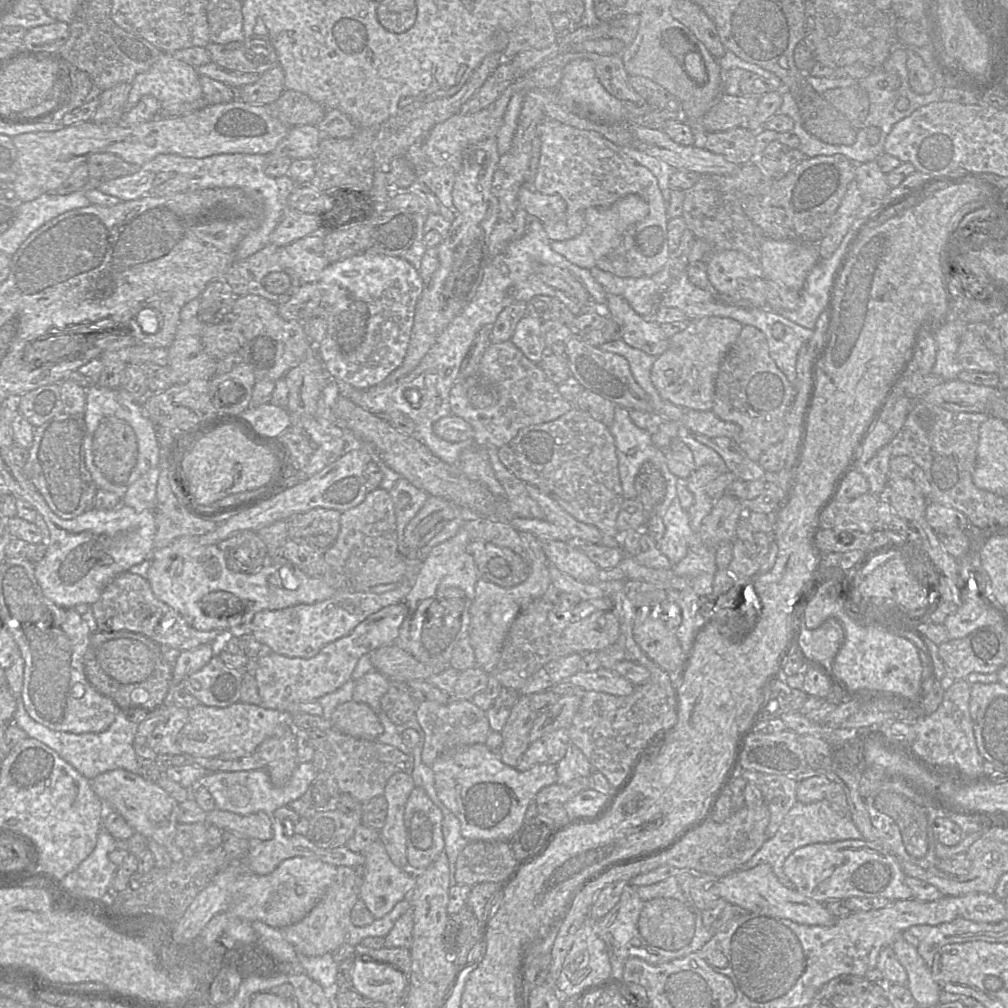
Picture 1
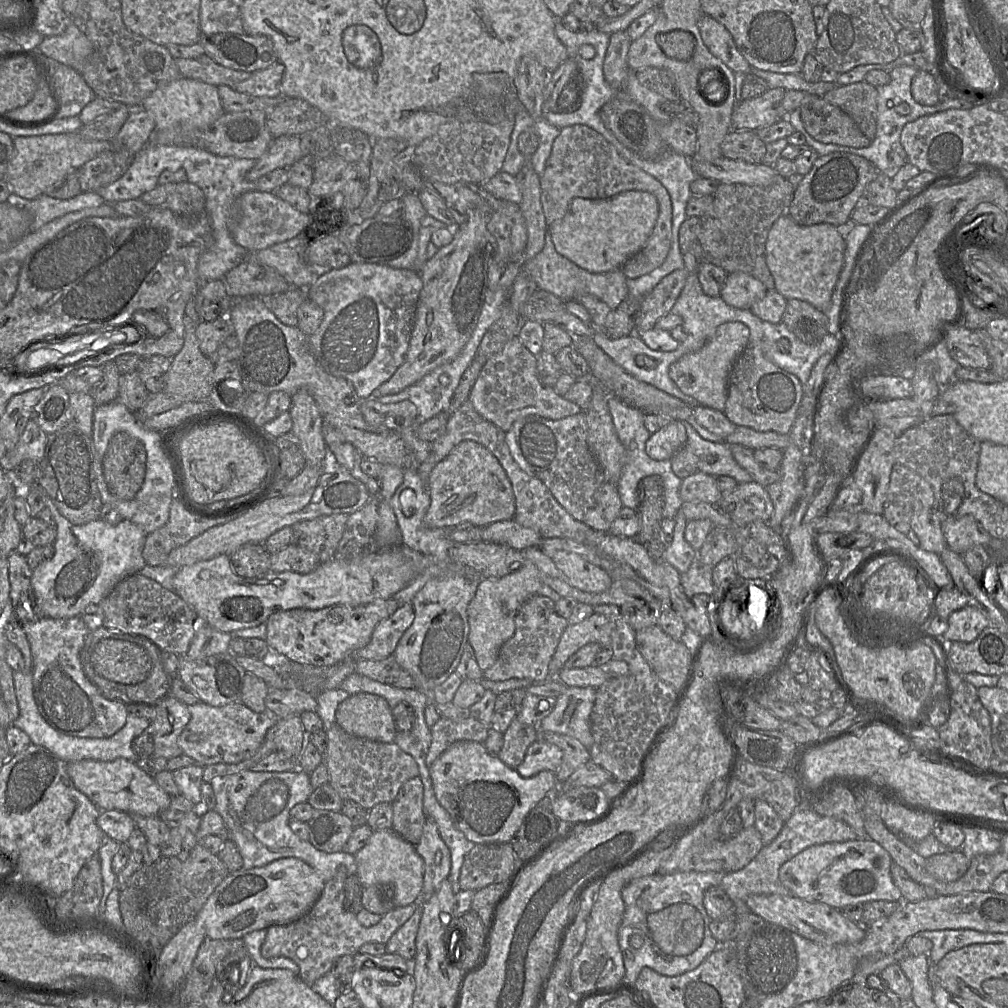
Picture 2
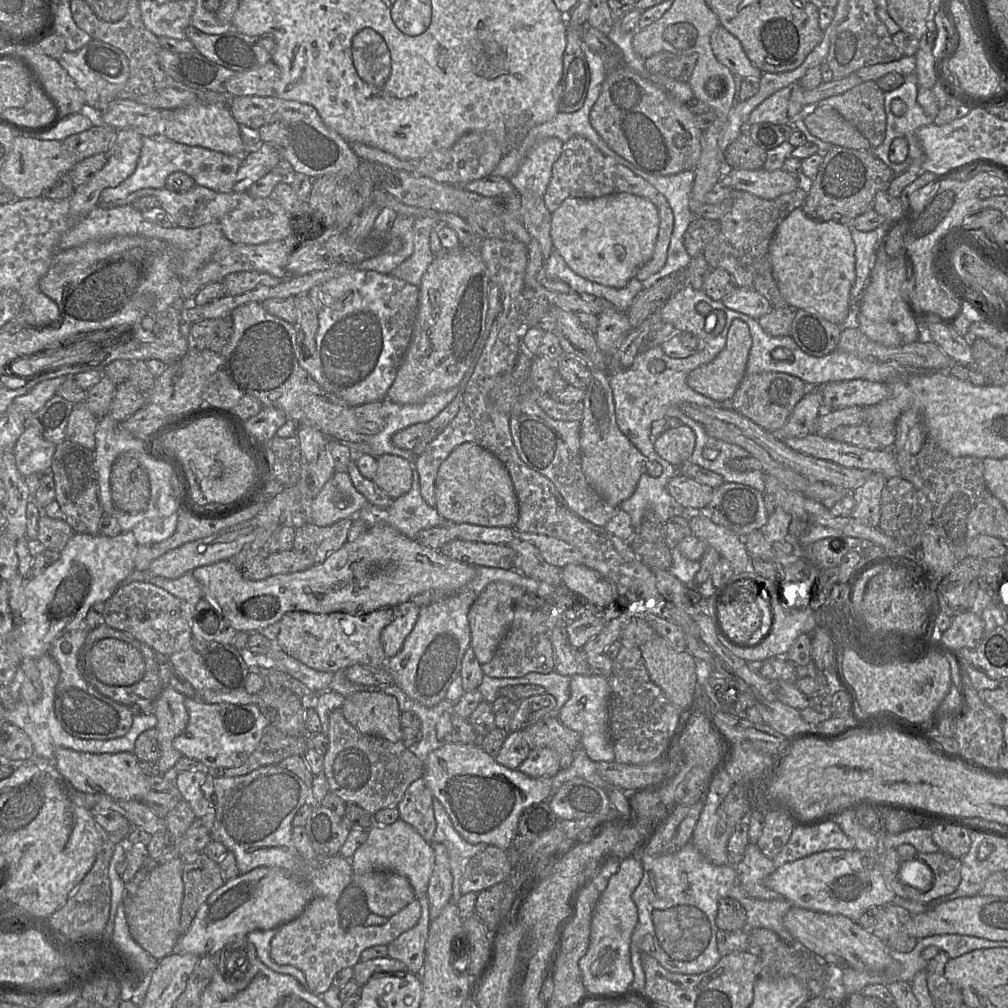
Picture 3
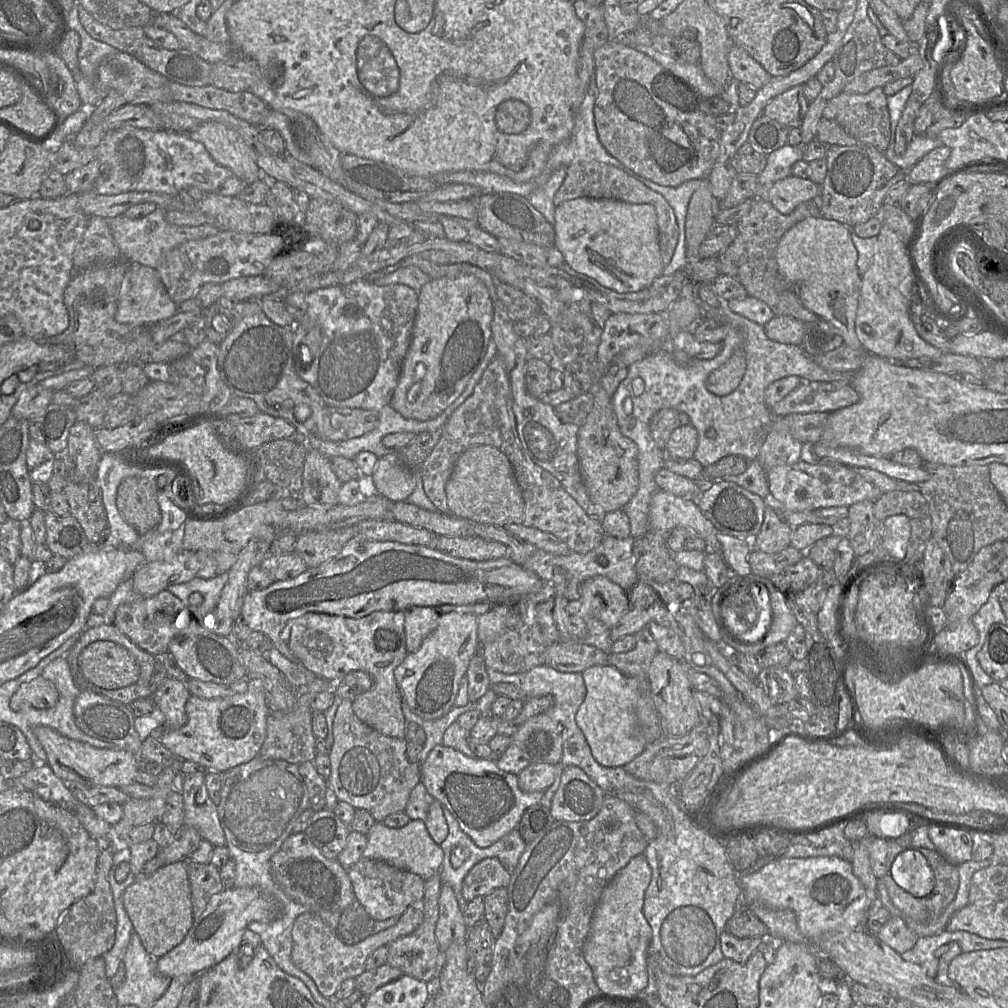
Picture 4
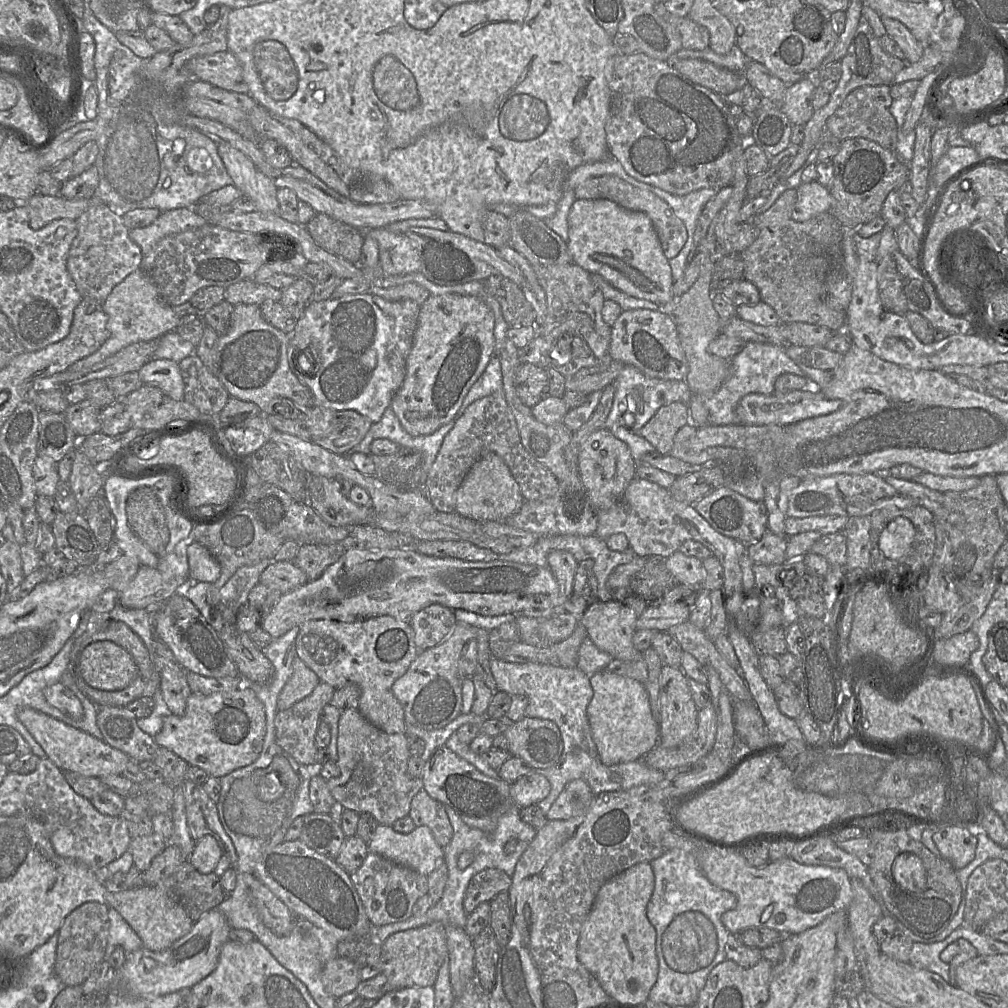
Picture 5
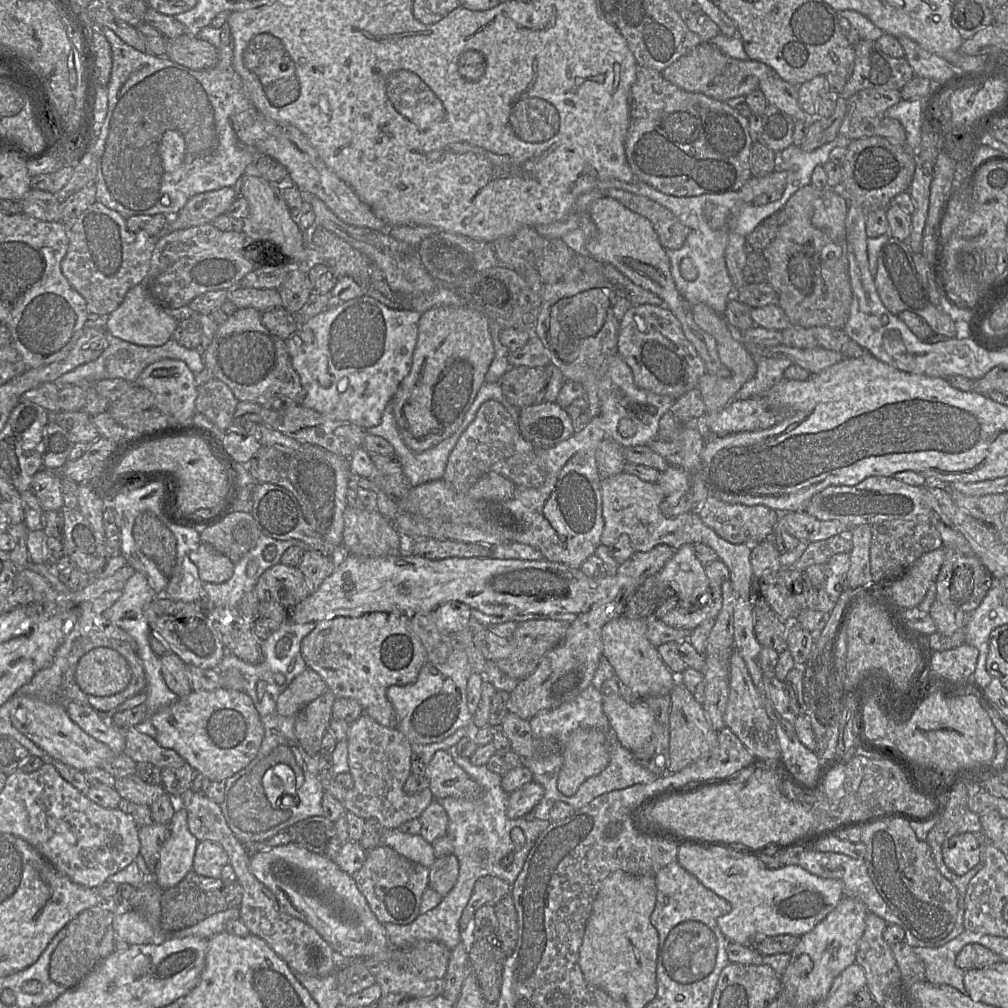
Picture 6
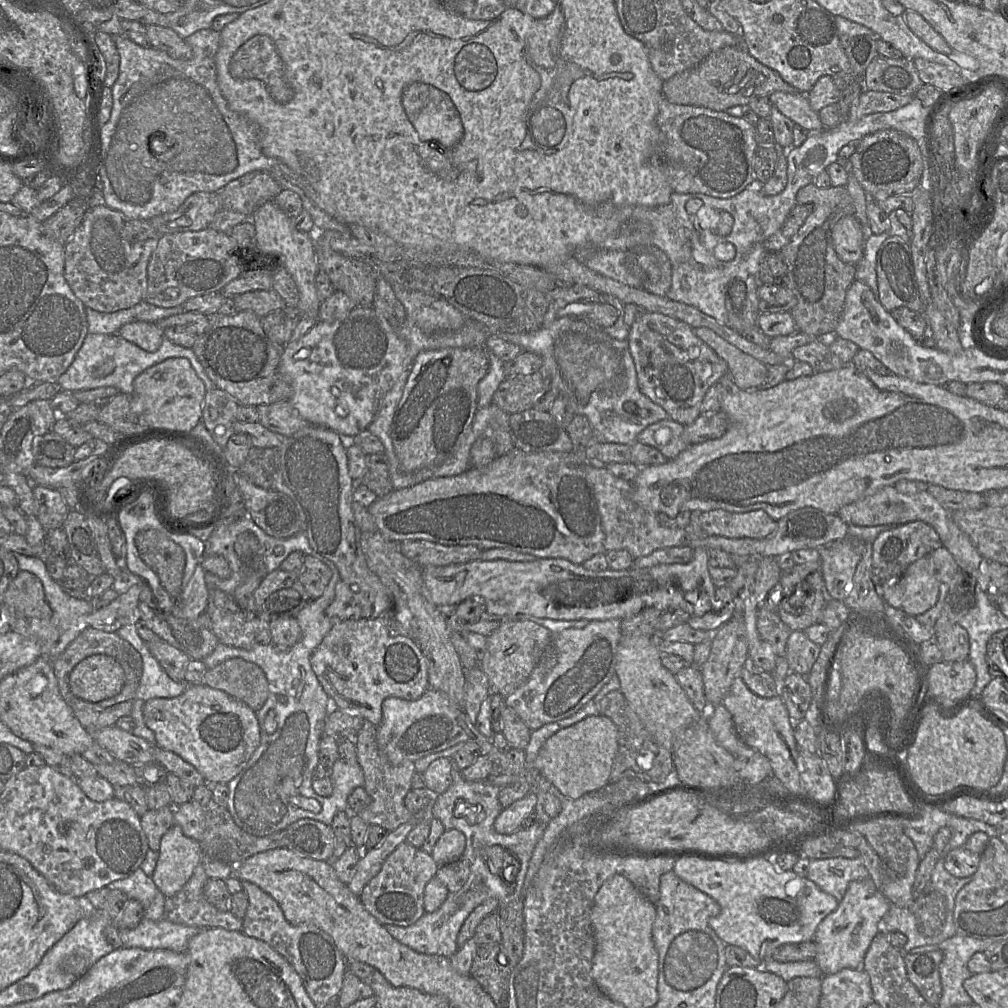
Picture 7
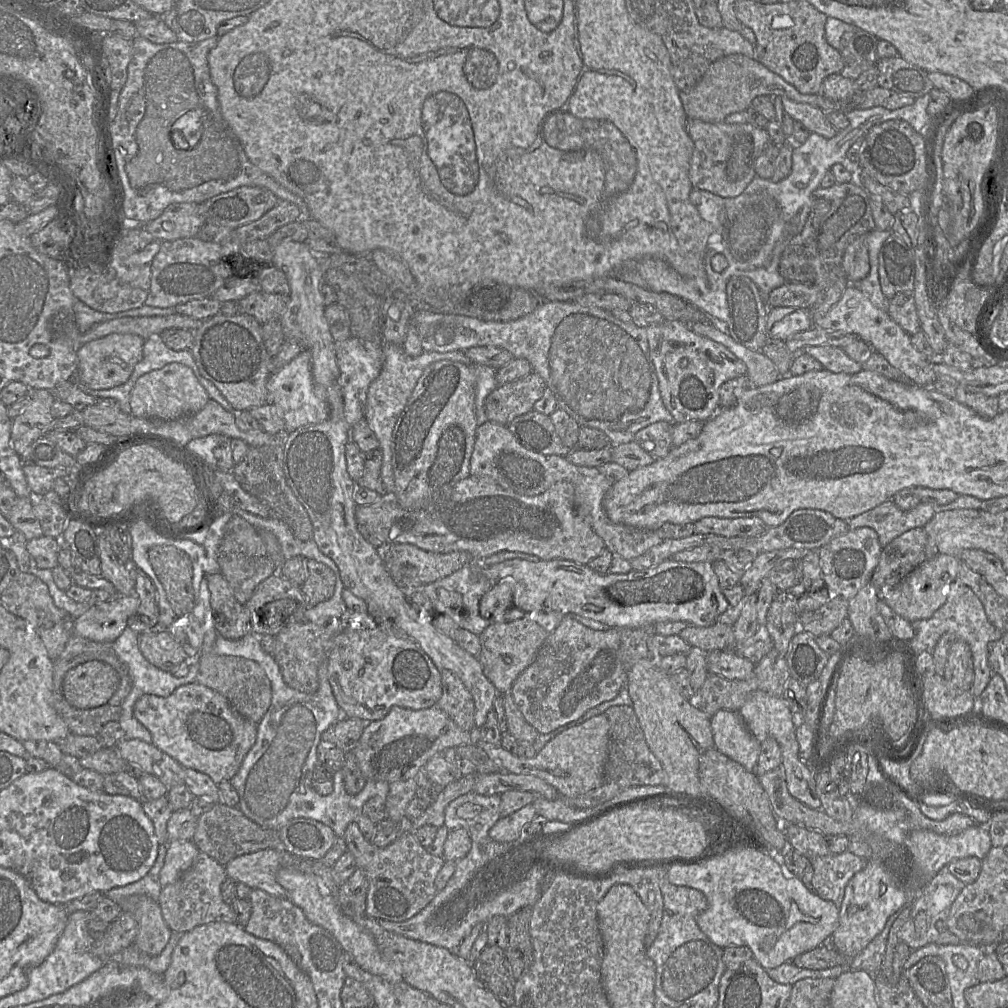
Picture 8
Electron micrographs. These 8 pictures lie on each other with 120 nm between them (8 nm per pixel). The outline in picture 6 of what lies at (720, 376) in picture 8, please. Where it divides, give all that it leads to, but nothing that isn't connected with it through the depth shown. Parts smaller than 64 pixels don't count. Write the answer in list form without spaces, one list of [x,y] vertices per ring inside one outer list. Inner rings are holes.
[[[639,305],[630,308],[620,321],[617,353],[631,368],[637,387],[675,399],[695,389],[700,377],[706,373],[705,364],[685,337],[681,323],[666,307]]]

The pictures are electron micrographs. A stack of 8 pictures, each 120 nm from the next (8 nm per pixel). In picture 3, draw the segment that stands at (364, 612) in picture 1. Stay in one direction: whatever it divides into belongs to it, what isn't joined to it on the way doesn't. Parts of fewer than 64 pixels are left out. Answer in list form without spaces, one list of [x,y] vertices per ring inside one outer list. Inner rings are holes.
[[[392,607],[359,616],[342,612],[329,614],[287,612],[279,621],[280,630],[275,644],[288,655],[321,672],[336,673],[354,664],[383,668],[386,667],[389,658],[385,655],[381,643],[381,631],[393,620],[394,608]],[[342,619],[347,619],[354,624],[355,631],[351,635],[346,634],[341,628]]]

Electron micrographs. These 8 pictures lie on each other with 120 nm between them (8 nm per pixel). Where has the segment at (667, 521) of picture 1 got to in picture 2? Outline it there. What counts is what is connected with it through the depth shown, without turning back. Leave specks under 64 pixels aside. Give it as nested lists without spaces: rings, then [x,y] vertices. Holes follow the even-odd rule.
[[[681,509],[673,519],[675,521],[673,538],[670,544],[666,546],[662,559],[682,574],[686,572],[694,560],[697,559],[697,552],[684,538],[684,530],[688,520]]]

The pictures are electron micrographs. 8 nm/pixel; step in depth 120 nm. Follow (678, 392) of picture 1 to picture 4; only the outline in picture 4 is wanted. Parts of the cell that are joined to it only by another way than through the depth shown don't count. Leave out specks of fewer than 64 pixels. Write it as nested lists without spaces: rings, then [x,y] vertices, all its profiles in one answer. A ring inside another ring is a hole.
[[[735,348],[731,357],[721,367],[709,374],[706,388],[716,396],[727,396],[736,390],[746,370],[745,352]]]

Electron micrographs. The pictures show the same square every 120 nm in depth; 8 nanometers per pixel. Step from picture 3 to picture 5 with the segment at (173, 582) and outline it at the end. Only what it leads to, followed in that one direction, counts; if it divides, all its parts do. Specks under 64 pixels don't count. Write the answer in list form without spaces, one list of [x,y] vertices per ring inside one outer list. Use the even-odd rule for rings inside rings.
[[[265,559],[257,564],[238,568],[220,588],[215,588],[214,583],[189,580],[188,578],[185,583],[177,588],[176,593],[184,594],[191,600],[205,620],[218,633],[224,625],[237,622],[239,608],[247,602],[250,590],[260,582],[261,573],[271,562],[272,560]]]

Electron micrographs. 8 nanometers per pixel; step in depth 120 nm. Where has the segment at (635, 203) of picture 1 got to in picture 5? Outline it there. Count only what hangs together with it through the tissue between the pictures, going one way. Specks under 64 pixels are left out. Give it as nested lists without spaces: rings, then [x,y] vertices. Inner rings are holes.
[[[577,199],[573,203],[570,212],[568,214],[568,229],[569,229],[568,230],[569,237],[566,244],[572,256],[573,262],[576,265],[588,271],[590,274],[599,274],[607,282],[609,282],[614,288],[630,296],[649,300],[651,302],[658,304],[662,308],[669,308],[671,306],[672,302],[674,301],[674,297],[671,291],[674,280],[671,273],[669,259],[667,259],[666,256],[664,255],[657,232],[652,224],[651,219],[648,217],[647,214],[640,211],[628,210],[608,199]]]

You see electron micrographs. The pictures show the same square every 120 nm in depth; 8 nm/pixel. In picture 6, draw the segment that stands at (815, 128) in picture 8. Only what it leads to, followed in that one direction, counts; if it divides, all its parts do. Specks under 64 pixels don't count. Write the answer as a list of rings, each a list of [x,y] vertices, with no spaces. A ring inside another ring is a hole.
[[[777,74],[761,80],[759,90],[770,105],[776,106],[795,121],[810,123],[813,120],[799,105],[798,86],[782,80]]]

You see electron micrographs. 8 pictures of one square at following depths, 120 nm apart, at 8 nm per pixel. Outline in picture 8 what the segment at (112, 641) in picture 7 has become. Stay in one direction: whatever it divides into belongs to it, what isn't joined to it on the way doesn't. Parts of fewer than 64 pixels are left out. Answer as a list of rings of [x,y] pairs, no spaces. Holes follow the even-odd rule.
[[[71,634],[64,650],[53,661],[53,704],[56,704],[56,700],[59,700],[59,693],[62,694],[61,681],[64,680],[66,672],[91,660],[104,661],[117,671],[120,684],[108,704],[121,706],[132,689],[132,680],[127,666],[115,653],[113,643],[95,642],[75,634]]]

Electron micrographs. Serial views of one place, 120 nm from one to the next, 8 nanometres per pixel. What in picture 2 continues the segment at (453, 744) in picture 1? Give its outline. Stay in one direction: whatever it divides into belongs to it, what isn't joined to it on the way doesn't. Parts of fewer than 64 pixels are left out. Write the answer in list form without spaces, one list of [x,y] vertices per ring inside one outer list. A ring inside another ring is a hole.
[[[470,715],[461,721],[441,717],[431,728],[432,742],[426,757],[430,765],[453,743],[475,741],[484,743],[489,728]]]

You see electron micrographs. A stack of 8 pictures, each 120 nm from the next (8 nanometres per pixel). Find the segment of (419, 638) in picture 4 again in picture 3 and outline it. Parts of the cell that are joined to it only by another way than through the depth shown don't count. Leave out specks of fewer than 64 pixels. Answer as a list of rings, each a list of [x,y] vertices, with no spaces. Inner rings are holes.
[[[412,601],[392,608],[394,608],[394,620],[381,631],[381,643],[387,658],[392,658],[402,649],[421,610],[421,607]]]

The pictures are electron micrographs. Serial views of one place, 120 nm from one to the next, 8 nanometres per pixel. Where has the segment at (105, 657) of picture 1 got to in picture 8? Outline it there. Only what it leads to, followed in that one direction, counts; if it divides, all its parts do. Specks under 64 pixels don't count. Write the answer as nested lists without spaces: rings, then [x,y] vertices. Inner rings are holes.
[[[91,660],[66,672],[62,692],[71,706],[90,709],[107,704],[119,684],[119,675],[110,664]]]

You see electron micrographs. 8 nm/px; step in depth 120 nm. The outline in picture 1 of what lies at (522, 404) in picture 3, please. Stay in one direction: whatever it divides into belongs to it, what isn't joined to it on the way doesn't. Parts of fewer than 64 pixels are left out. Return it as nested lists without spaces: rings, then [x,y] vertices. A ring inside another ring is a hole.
[[[574,406],[553,421],[521,429],[512,440],[498,449],[498,457],[517,478],[554,499],[576,520],[597,527],[604,536],[612,538],[618,536],[616,521],[624,497],[614,438],[609,427],[602,422]]]

